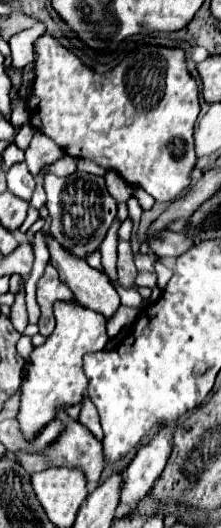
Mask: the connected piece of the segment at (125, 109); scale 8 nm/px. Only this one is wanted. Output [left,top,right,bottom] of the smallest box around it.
[27,33,199,201]

